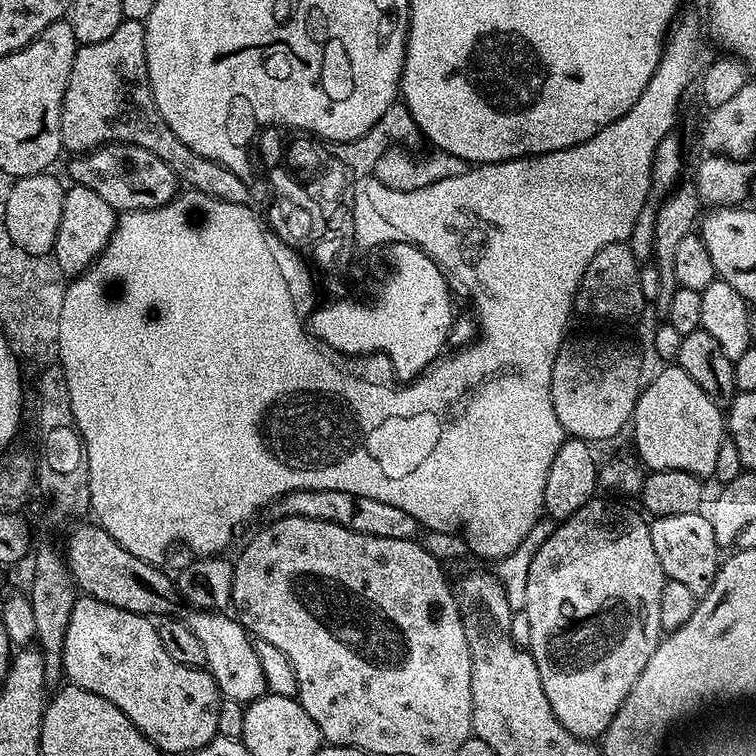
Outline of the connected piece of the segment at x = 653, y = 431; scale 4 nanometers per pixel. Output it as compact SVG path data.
M664 366L649 384L647 381L643 385L630 424L636 427L634 452L645 469L682 470L701 478L712 476L718 446L726 438L726 416L721 405L715 404L706 390L678 366Z

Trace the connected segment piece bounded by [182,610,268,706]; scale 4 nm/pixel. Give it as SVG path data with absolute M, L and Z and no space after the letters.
M188 610L185 613L182 616L184 625L198 637L198 642L202 642L206 670L212 675L216 689L223 699L247 706L268 692L266 678L262 678L262 665L258 663L255 643L235 615L225 614L220 610L214 612Z

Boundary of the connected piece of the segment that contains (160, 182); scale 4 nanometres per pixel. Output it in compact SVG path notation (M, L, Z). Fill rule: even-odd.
M102 144L91 152L76 154L68 164L67 179L72 184L86 186L86 190L94 190L102 202L120 212L137 212L138 210L154 210L158 206L166 206L178 195L178 181L174 170L158 158L158 154L150 154L142 146L133 144Z

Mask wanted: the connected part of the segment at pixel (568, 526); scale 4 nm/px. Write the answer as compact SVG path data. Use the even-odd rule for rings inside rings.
M599 498L588 500L586 506L582 506L582 510L570 514L570 518L559 521L554 534L550 534L550 538L546 538L542 546L538 546L538 554L534 554L534 562L530 562L530 575L526 578L526 606L522 610L526 618L530 618L526 644L538 666L538 678L542 678L542 690L546 690L546 699L550 702L550 710L554 710L554 718L558 718L558 722L562 722L562 726L570 730L570 734L587 741L591 741L592 736L603 737L626 694L630 694L634 682L638 682L638 674L642 674L646 662L650 662L650 654L654 654L662 639L658 606L666 577L662 570L662 562L658 562L658 554L654 554L654 545L650 542L649 521L639 511L637 512L624 504L615 504L612 500L599 500Z

